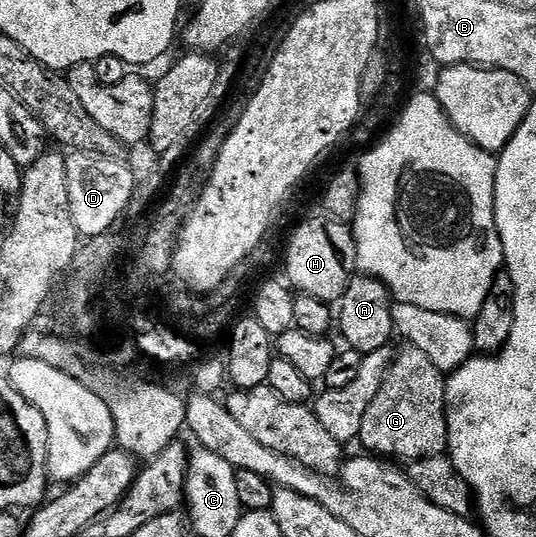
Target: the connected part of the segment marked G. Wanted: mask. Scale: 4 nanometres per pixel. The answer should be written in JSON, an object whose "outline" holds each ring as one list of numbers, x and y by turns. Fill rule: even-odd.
{"outline":[[404,347,401,353,395,354,392,366,388,369,386,379,382,383,382,387,378,387,378,395,374,395,374,403,370,403,370,408,366,410,366,416,362,419,362,431,360,432,359,444,364,444,369,454,379,455,384,459,396,459,392,457,401,457,404,463,421,461,427,457,438,457,448,452,448,408,446,407,446,399,444,398,444,386,446,384,445,374,438,371,438,367,434,367,434,363,430,363,430,359,426,359,426,355,422,355,422,351,411,347]]}

